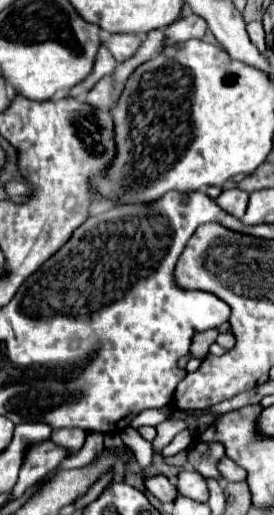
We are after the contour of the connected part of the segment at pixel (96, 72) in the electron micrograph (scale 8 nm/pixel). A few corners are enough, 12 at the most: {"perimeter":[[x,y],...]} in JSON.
{"perimeter":[[101,46],[93,71],[71,89],[70,97],[78,98],[105,75],[113,73],[117,62]]}

